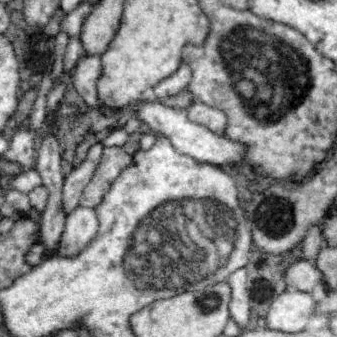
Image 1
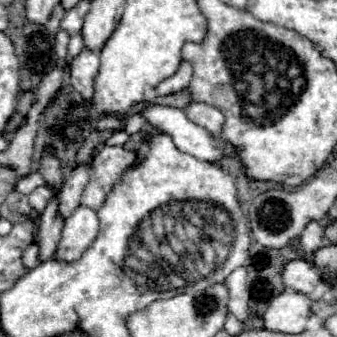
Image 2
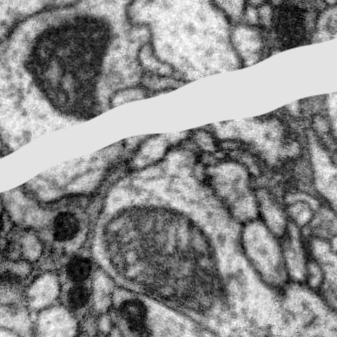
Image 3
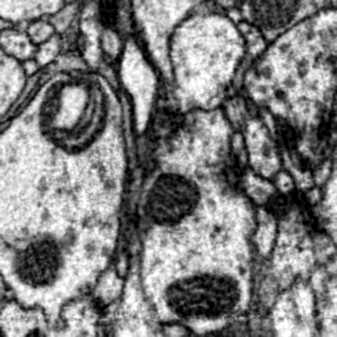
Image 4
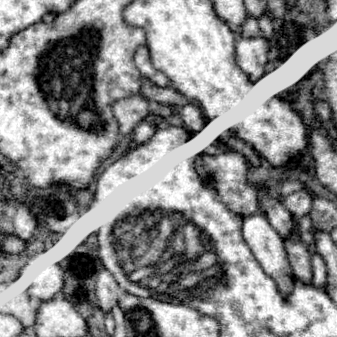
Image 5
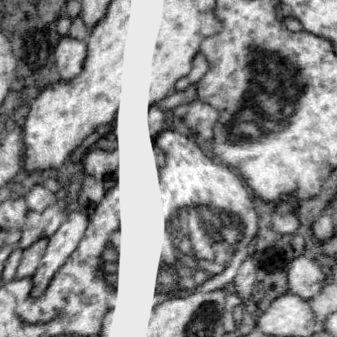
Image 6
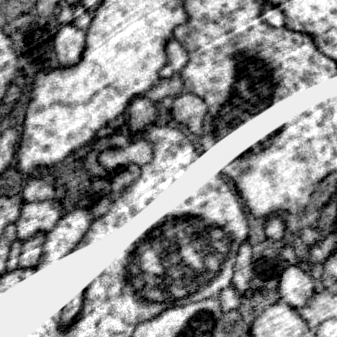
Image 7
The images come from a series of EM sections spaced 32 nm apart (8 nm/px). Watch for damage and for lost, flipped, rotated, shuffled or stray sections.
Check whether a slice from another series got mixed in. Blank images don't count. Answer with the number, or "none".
4

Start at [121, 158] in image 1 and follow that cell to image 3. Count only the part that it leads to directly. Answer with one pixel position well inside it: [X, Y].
[229, 181]

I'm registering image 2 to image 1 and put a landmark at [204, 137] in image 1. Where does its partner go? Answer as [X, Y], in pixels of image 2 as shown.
[204, 137]

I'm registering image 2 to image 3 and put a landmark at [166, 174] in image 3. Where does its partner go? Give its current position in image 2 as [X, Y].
[174, 163]

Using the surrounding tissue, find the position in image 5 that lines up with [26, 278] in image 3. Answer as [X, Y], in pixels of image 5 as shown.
[17, 258]

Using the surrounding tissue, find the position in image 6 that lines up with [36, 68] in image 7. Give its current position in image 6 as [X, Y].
[35, 73]

